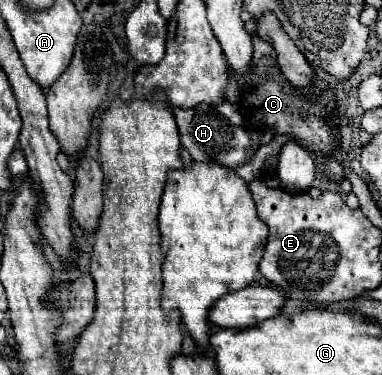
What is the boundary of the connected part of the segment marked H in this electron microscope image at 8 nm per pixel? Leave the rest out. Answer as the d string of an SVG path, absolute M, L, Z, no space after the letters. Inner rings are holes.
M199 104L195 108L173 108L173 116L175 116L177 126L179 126L181 144L193 156L195 162L237 168L237 166L247 164L251 154L257 150L257 146L251 146L249 132L241 126L229 124L229 120L225 116L221 116L213 106ZM201 108L207 108L207 112L201 112Z

